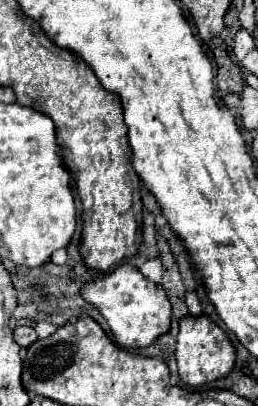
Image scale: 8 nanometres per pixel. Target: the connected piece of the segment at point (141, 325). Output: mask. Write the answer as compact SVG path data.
M122 264L110 274L84 284L82 298L86 302L92 302L100 310L110 326L114 340L124 348L146 348L170 330L170 300L166 298L166 292L160 284L150 282L130 264Z

